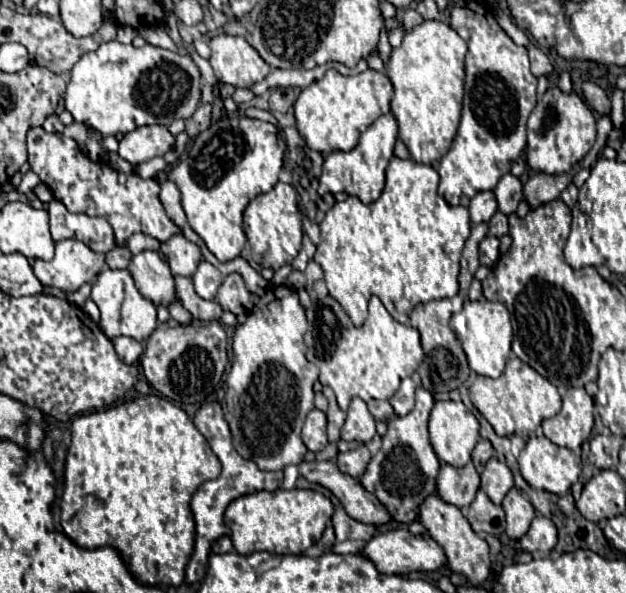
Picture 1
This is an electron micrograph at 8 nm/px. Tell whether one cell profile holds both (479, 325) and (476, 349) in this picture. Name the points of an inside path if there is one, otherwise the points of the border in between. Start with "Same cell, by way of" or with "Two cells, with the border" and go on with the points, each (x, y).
Same cell, by way of (475, 339)

